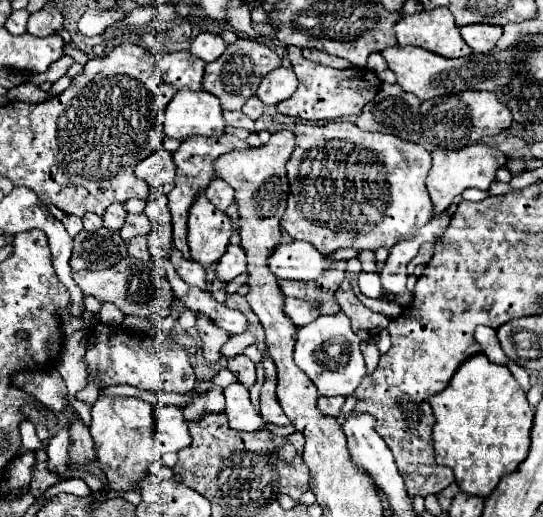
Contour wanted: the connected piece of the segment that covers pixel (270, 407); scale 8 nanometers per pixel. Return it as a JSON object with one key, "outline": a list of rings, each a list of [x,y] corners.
{"outline":[[[264,356],[262,362],[264,362],[266,380],[264,380],[264,386],[262,386],[262,392],[260,392],[260,414],[262,414],[264,422],[278,424],[278,426],[288,426],[290,420],[282,412],[282,406],[276,398],[276,366],[274,366],[270,356]]]}

